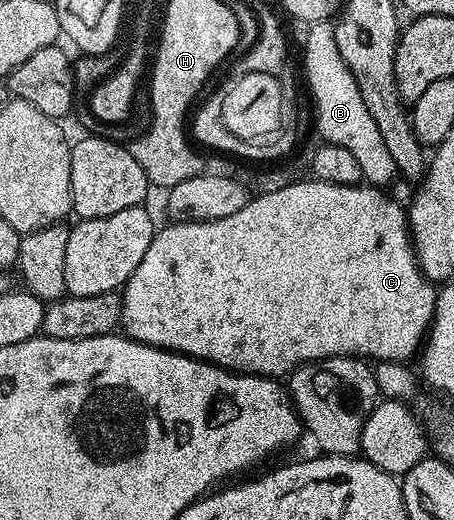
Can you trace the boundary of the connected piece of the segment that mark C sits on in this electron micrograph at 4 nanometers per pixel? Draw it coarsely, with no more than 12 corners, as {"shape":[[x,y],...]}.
{"shape":[[295,181],[156,229],[121,330],[276,380],[406,363],[407,210]]}

